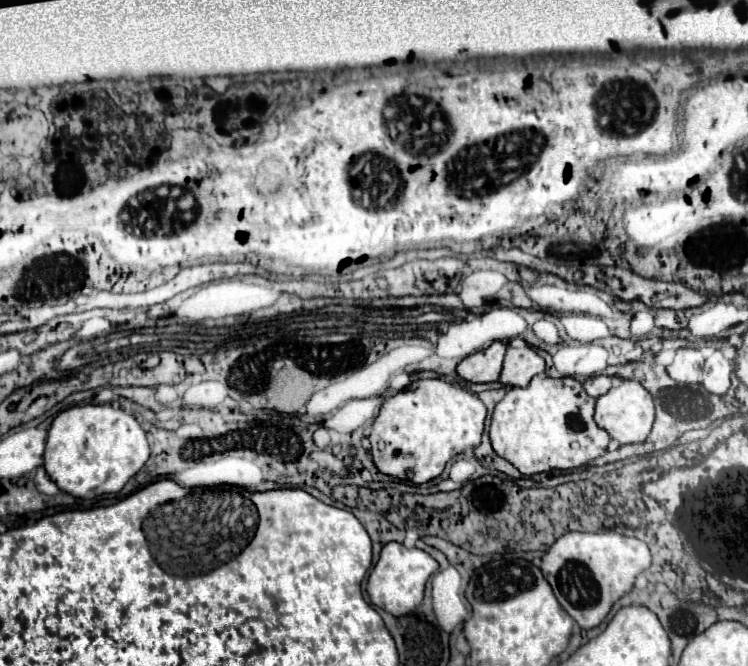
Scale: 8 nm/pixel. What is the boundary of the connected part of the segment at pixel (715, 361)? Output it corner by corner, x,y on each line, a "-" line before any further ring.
714,350
704,364
704,382
702,386
712,394
726,394
730,388
730,376
732,377
732,364
730,360
720,352

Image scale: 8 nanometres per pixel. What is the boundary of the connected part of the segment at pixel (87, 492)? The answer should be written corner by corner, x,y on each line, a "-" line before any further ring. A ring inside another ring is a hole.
84,404
84,406
72,406
54,418
48,430
44,468
50,480
62,492
68,492
76,498
96,498
100,494
120,492
124,484
144,466
148,456
150,456
150,446
146,440
146,432
132,414
126,414
124,410
114,408
110,404

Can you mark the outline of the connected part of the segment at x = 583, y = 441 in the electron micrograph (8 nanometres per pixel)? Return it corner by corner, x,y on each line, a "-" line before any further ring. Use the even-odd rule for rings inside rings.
546,374
534,376
530,386
510,388
496,404
490,426
492,448
524,476
586,466
594,462
610,442
610,434
592,418
594,404
596,400
584,392
584,386
576,378
554,380

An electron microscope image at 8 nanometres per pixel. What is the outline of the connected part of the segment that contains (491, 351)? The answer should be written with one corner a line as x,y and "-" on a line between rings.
492,342
490,348
466,356
458,364
458,376
466,382
496,382
502,372
506,342

